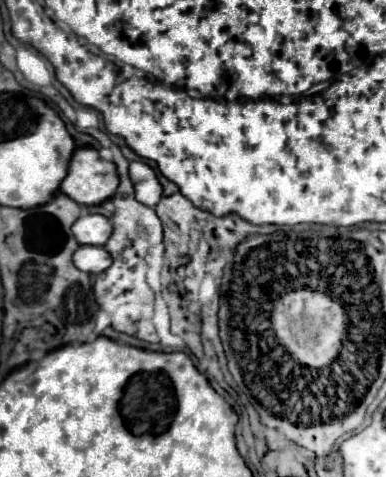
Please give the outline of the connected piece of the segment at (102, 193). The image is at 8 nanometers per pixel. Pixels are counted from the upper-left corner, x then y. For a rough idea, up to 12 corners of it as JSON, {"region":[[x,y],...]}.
{"region":[[97,149],[73,153],[61,191],[101,205],[119,187],[113,161]]}

